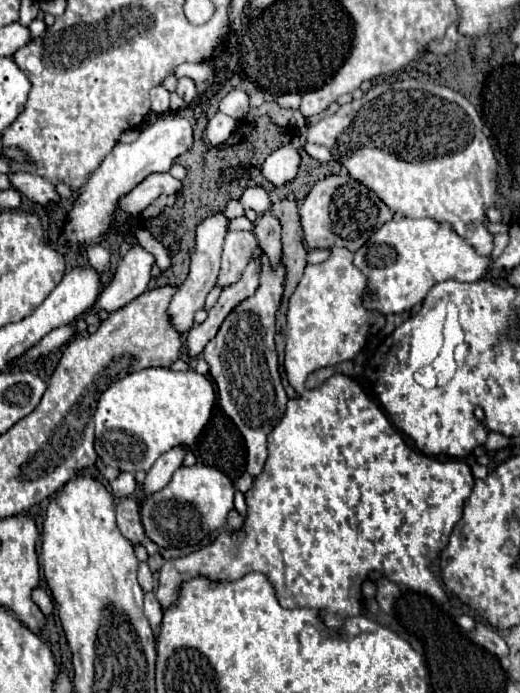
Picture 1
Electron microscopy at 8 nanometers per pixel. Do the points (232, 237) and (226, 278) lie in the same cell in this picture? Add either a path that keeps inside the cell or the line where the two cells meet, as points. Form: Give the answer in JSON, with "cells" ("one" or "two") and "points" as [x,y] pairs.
{"cells":"one","points":[[232,274]]}

